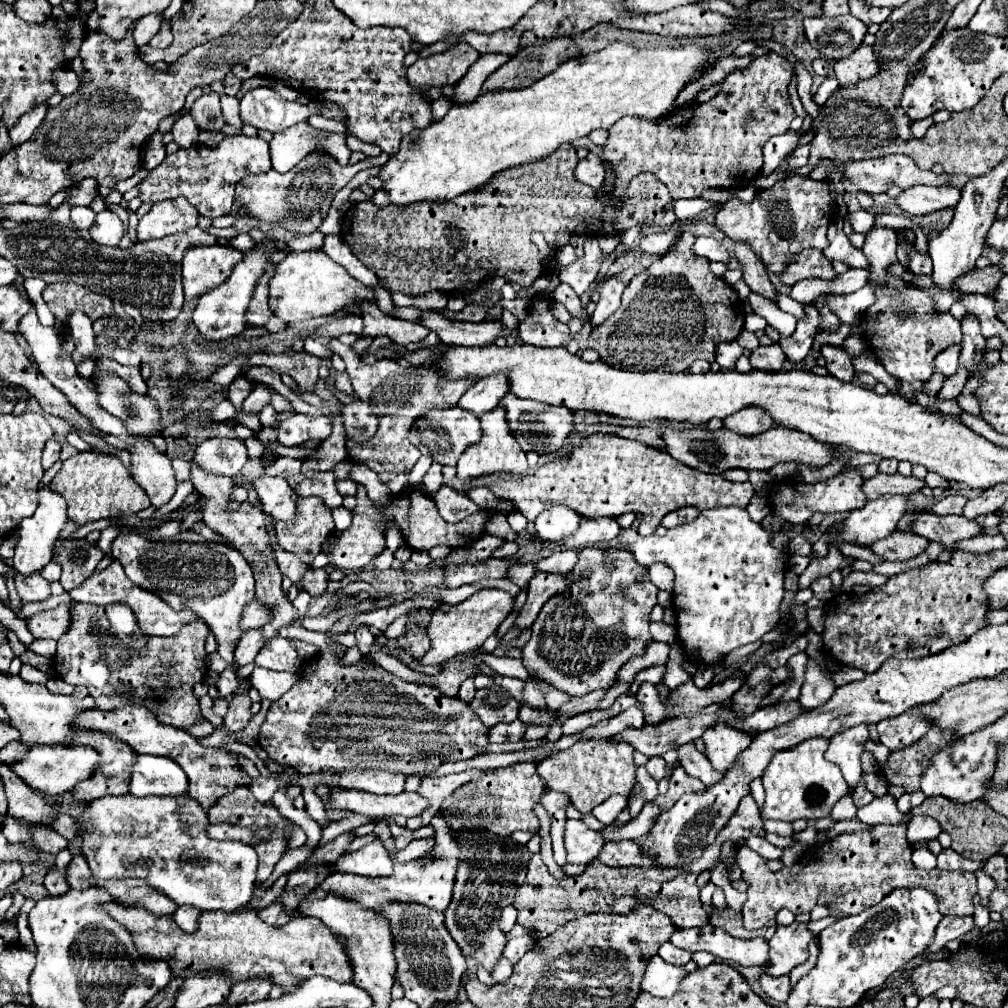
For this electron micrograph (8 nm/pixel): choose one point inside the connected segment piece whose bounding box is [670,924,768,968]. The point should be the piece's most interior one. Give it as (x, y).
(754, 952)

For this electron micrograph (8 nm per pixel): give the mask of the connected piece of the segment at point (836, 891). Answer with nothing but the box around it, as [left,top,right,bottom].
[736,826,976,930]

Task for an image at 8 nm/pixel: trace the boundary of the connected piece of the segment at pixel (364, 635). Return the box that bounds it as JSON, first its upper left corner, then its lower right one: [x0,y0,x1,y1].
[354,624,374,654]

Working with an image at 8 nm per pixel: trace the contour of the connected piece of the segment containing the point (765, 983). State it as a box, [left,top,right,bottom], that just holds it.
[760,972,790,1002]

